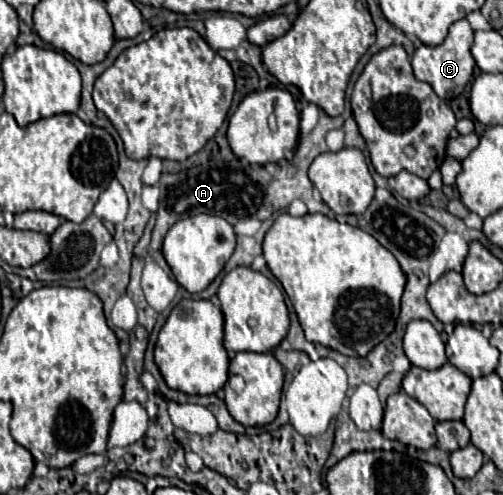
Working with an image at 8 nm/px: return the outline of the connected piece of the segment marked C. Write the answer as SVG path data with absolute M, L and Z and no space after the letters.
M458 20L450 26L450 32L446 36L446 40L440 46L418 46L414 56L412 56L412 68L414 68L414 76L422 82L428 82L432 86L432 90L438 94L438 98L442 98L444 102L454 100L456 96L460 96L466 88L466 84L472 78L474 66L476 62L472 60L470 48L474 42L474 32L468 24L468 20Z

